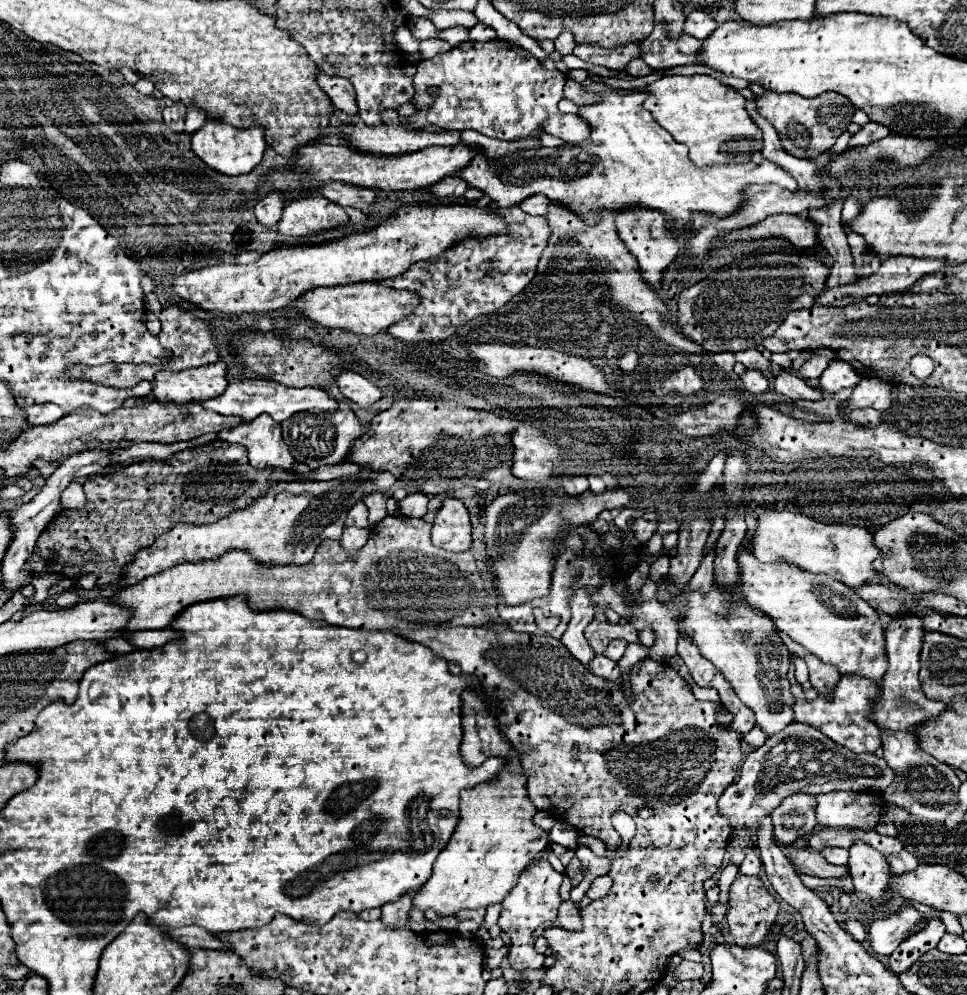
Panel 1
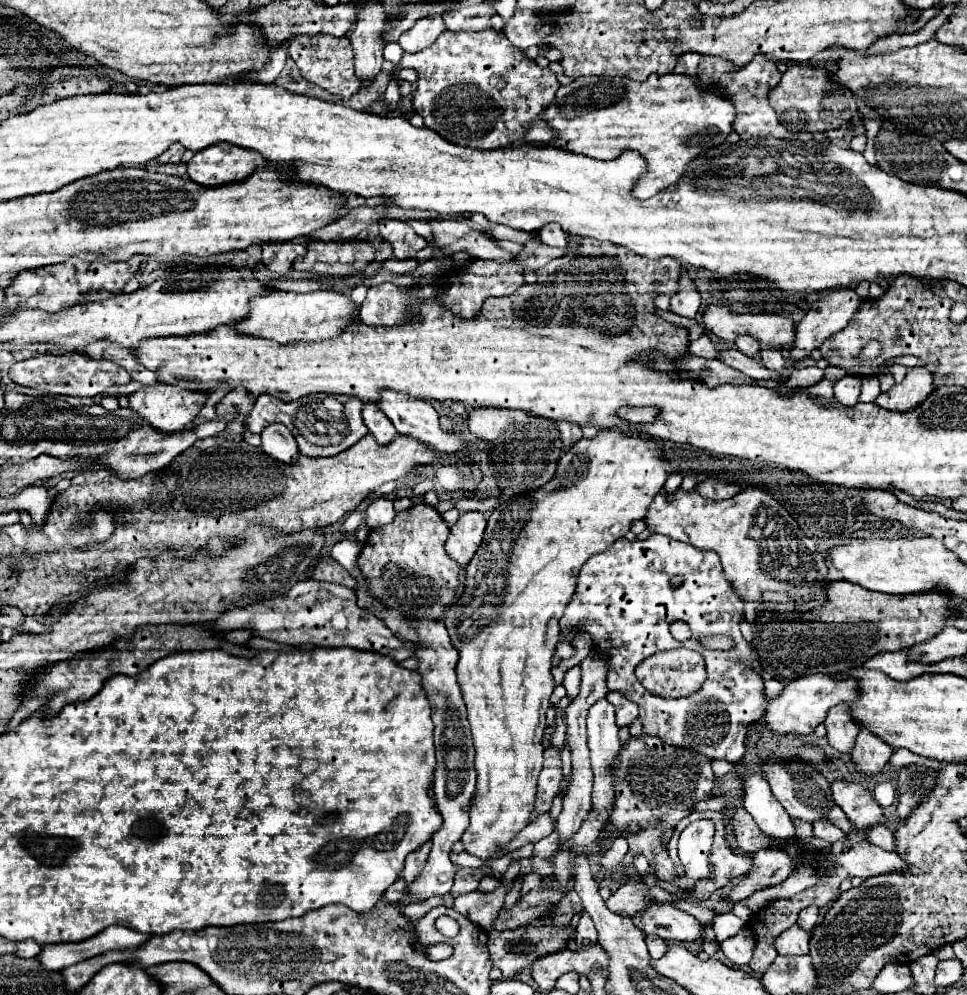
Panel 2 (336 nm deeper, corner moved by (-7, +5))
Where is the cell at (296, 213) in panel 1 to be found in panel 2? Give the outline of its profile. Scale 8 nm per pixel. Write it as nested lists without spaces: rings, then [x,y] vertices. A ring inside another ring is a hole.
[[[348,239],[348,241],[308,241],[308,253],[294,261],[298,271],[314,271],[318,275],[352,275],[362,271],[374,259],[374,247],[366,239]]]

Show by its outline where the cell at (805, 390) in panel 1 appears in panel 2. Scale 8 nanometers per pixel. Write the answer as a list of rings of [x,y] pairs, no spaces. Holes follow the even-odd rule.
[[[764,349],[760,353],[760,359],[762,359],[762,365],[768,367],[768,369],[774,369],[774,371],[782,371],[784,365],[786,365],[786,359],[784,355],[780,353],[780,349]]]

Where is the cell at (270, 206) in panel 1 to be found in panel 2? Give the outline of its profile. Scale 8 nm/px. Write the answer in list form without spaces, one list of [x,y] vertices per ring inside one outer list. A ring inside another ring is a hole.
[[[292,239],[290,243],[262,243],[262,263],[278,273],[278,275],[286,275],[292,261],[298,255],[306,253],[306,243],[302,243],[300,239]]]

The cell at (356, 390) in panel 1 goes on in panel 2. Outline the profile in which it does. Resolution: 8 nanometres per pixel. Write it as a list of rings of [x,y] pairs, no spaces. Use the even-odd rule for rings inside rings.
[[[366,403],[364,405],[362,417],[364,417],[364,423],[366,423],[368,431],[376,437],[376,441],[380,445],[390,443],[390,439],[394,439],[394,435],[398,433],[398,431],[394,431],[394,425],[390,423],[390,419],[374,403]]]

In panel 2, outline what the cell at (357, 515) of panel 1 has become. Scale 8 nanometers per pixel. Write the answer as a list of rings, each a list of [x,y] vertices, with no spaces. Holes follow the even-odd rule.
[[[374,499],[366,509],[366,525],[370,529],[376,529],[380,525],[386,525],[394,519],[396,511],[392,507],[392,499]]]

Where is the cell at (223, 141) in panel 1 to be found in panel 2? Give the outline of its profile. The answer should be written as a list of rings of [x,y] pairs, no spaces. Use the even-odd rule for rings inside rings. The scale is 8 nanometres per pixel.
[[[216,143],[194,153],[188,163],[188,177],[200,185],[222,185],[246,179],[250,171],[266,167],[268,161],[258,151],[248,151],[232,143]]]

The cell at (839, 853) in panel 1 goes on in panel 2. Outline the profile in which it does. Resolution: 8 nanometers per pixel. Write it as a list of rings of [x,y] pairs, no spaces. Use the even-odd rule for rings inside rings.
[[[818,821],[814,823],[814,835],[826,843],[836,843],[836,841],[846,841],[848,833],[844,833],[842,829],[838,829],[836,825],[828,823],[828,821]]]

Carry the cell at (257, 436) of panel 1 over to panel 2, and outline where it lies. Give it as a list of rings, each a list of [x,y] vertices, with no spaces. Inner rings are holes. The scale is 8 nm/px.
[[[272,423],[262,431],[262,451],[282,463],[296,463],[300,457],[294,435],[282,423]]]

